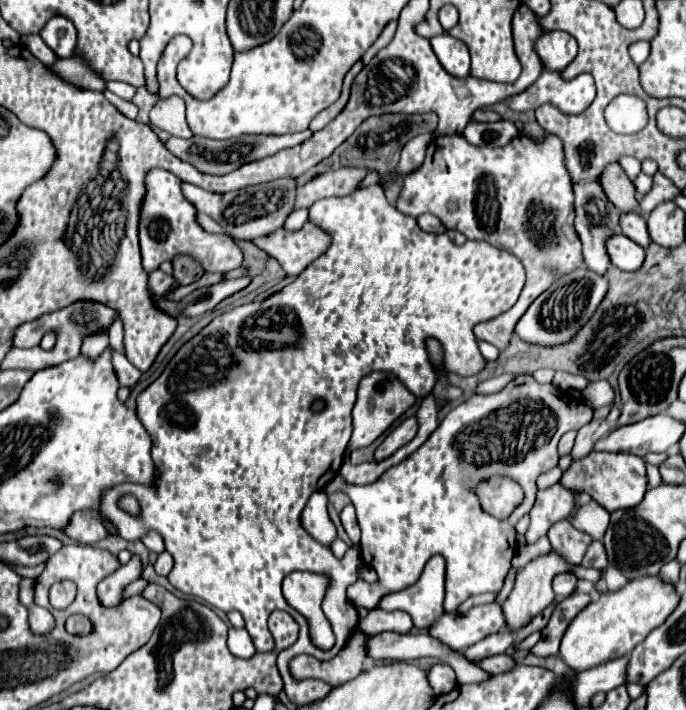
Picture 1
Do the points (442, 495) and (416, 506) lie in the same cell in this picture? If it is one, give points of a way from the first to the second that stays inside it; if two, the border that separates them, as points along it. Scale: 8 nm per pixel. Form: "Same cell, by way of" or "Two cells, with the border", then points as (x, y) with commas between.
Same cell, by way of (426, 491)

